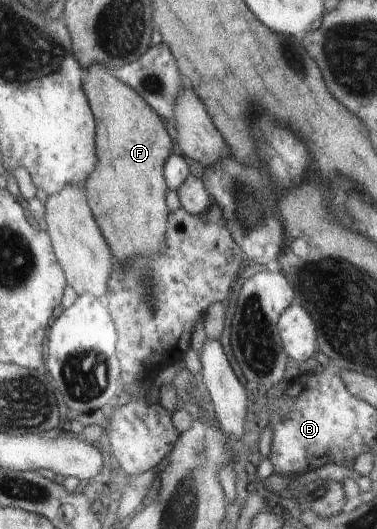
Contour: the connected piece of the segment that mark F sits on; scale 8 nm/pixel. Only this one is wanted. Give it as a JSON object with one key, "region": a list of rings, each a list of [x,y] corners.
{"region":[[[91,64],[85,69],[83,93],[97,121],[99,163],[87,177],[87,203],[117,259],[152,256],[164,248],[168,209],[165,205],[163,163],[173,151],[173,141],[163,119],[129,85],[115,79],[105,67]]]}

